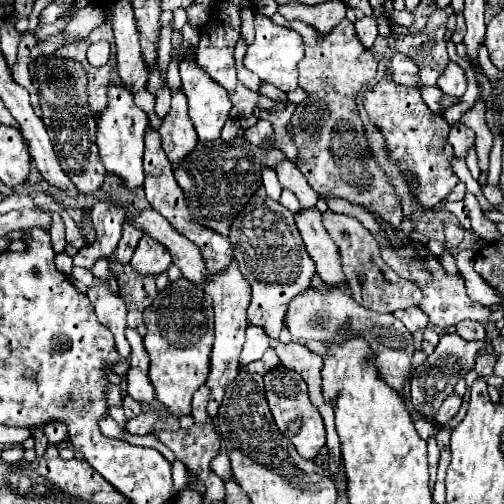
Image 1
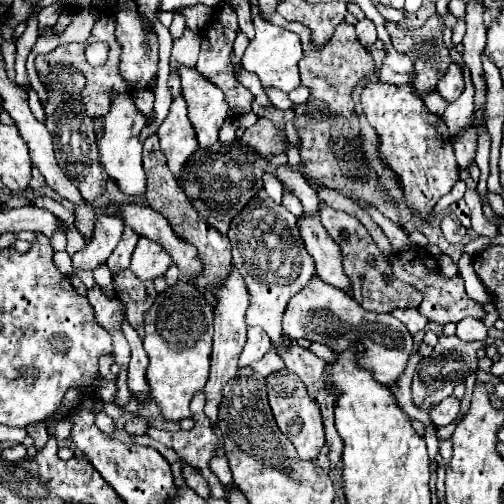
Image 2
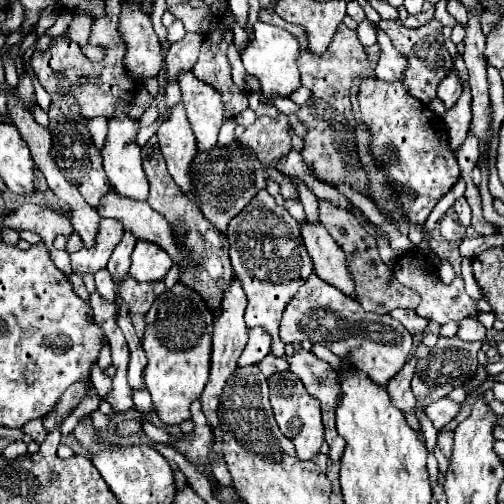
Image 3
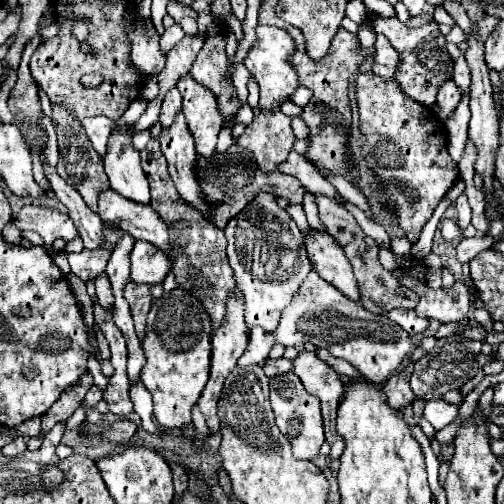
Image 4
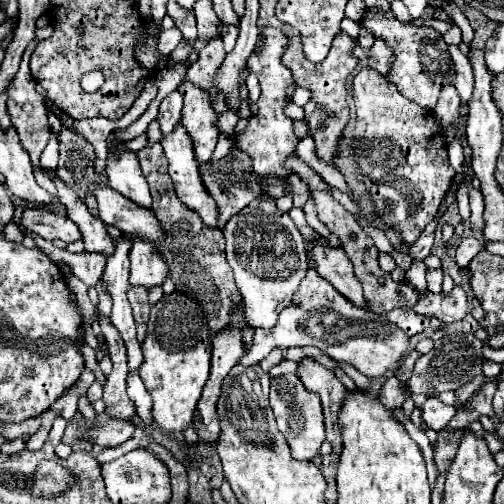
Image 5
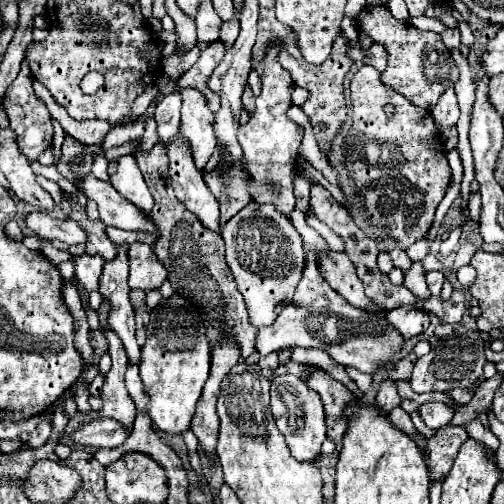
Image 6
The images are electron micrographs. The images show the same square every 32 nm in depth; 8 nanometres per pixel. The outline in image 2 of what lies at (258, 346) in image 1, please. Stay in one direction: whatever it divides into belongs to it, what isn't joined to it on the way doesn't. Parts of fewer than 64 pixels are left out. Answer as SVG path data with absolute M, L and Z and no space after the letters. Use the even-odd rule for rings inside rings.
M248 328L248 340L240 354L240 366L250 366L272 348L268 334L262 328Z

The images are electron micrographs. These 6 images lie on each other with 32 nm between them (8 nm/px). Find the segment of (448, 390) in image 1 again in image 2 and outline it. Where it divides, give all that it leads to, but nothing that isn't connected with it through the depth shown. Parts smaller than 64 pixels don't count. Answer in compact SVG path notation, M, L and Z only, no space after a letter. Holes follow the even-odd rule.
M440 336L432 354L428 358L422 358L414 372L412 394L414 394L416 406L422 408L424 412L428 412L428 408L432 408L432 404L438 404L440 400L450 396L458 382L464 382L464 378L468 374L476 372L476 368L478 368L476 352L482 346L484 346L484 342L462 342L458 336Z

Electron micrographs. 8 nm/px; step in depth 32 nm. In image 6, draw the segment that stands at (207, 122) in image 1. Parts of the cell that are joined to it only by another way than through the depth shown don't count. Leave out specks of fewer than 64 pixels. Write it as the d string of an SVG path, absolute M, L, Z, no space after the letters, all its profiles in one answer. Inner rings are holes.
M186 88L184 92L180 92L180 96L182 96L180 134L188 142L196 168L202 170L216 148L216 136L212 128L214 114L204 104L204 96L200 96L200 92Z

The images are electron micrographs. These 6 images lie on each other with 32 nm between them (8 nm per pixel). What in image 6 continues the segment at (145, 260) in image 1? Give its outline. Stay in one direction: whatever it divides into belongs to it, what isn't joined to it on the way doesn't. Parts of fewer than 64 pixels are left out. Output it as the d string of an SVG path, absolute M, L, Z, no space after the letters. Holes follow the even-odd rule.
M132 244L128 248L128 262L130 262L130 290L150 292L162 286L168 272L162 268L160 260L152 252L148 244Z

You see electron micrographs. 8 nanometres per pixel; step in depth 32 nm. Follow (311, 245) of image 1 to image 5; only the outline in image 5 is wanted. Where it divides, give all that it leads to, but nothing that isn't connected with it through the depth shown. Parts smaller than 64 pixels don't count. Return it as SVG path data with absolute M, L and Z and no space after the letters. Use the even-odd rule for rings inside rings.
M322 242L322 244L316 244L314 250L308 252L308 256L316 260L316 270L320 272L320 276L328 280L346 300L350 300L360 308L366 306L362 284L354 276L352 262L348 260L342 248L330 248L326 242Z

